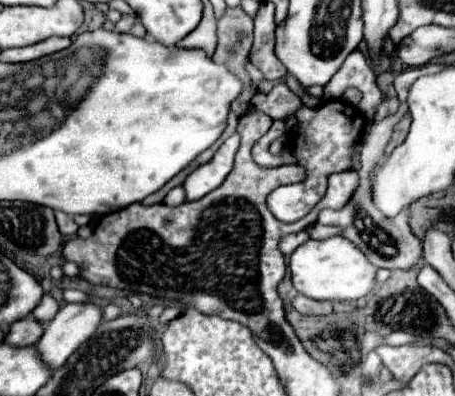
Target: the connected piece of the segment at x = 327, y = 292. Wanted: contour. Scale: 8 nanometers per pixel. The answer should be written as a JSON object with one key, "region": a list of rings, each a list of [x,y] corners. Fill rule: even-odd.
{"region":[[[333,236],[327,240],[309,240],[291,254],[291,276],[297,292],[313,300],[357,300],[375,286],[375,266],[347,238]]]}

